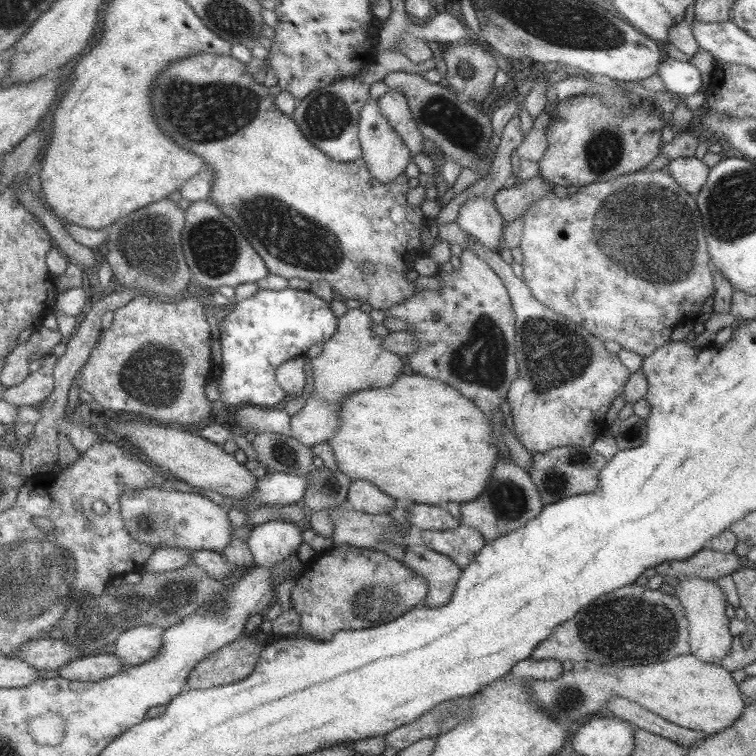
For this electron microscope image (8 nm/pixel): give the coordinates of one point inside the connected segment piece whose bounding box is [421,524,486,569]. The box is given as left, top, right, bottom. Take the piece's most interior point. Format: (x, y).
(460, 545)

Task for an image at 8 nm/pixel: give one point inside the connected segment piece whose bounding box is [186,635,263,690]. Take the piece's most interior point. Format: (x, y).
(234, 661)

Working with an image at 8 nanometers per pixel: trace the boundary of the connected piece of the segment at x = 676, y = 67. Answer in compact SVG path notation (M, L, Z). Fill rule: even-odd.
M668 57L659 64L656 74L661 78L665 89L679 97L697 93L701 85L699 70L688 61L679 62Z

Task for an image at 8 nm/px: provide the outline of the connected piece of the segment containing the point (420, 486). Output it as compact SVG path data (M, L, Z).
M403 372L393 380L393 384L389 384L385 388L365 388L365 390L353 392L353 394L345 396L341 402L337 402L337 412L335 413L337 413L339 424L337 424L337 430L327 438L327 442L325 443L333 451L333 459L335 459L337 469L347 475L352 481L371 481L381 492L394 499L409 499L412 503L440 506L447 502L461 503L475 500L481 494L481 490L485 488L485 484L487 484L487 480L491 476L493 464L495 464L495 460L499 456L497 442L491 435L493 425L489 424L489 420L481 413L481 409L475 406L473 401L470 401L457 392L456 388L449 386L447 383L418 375L417 373Z

